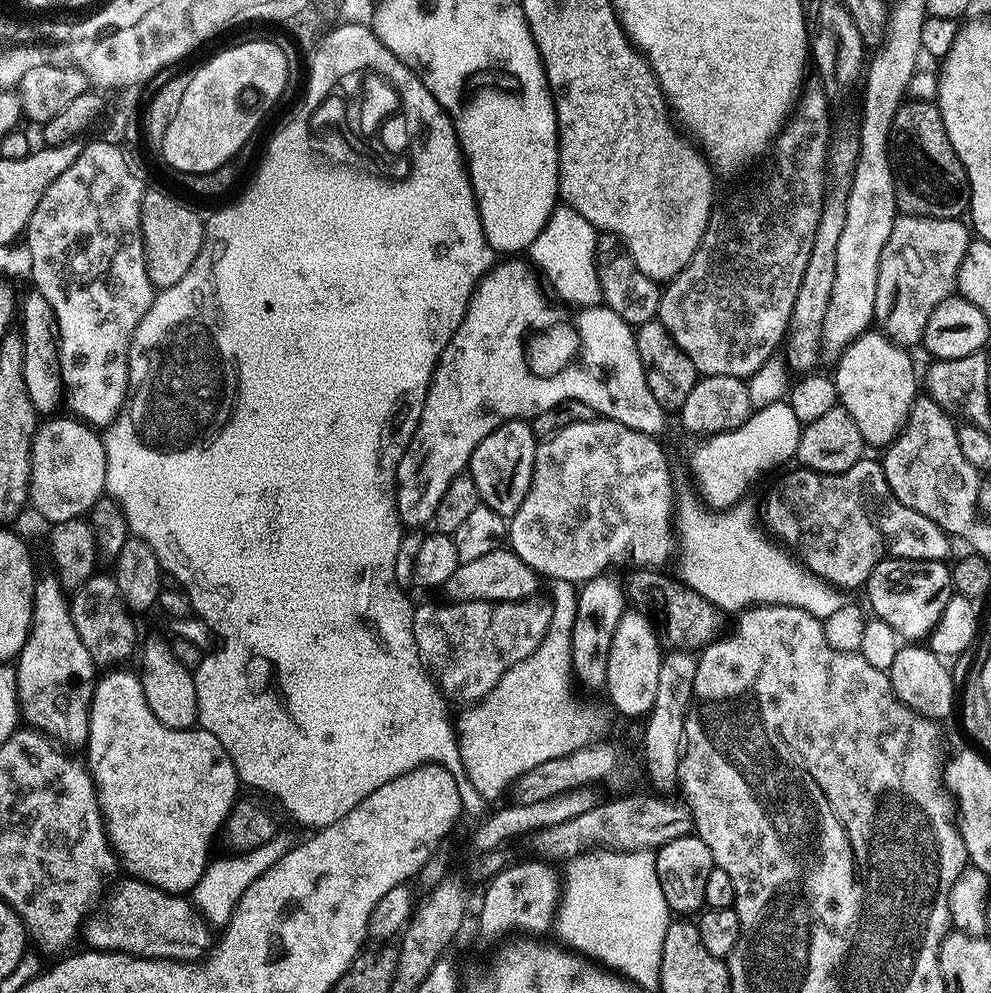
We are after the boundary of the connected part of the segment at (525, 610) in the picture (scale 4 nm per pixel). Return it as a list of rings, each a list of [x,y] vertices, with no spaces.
[[[446,600],[446,602],[440,604],[438,602],[426,602],[419,606],[419,604],[413,609],[414,614],[412,618],[413,622],[413,634],[414,642],[417,644],[417,652],[420,655],[420,660],[424,666],[424,671],[428,673],[432,678],[433,684],[440,689],[441,693],[449,701],[452,700],[459,706],[471,706],[476,703],[477,700],[482,699],[486,694],[490,694],[490,690],[494,690],[494,686],[498,686],[498,682],[502,678],[502,674],[506,674],[506,670],[510,670],[510,666],[518,666],[518,662],[522,662],[526,658],[530,658],[530,654],[534,654],[536,647],[542,642],[543,634],[540,633],[540,624],[548,624],[552,617],[552,609],[546,603],[536,604],[535,601],[489,601],[489,600],[462,600],[453,601]]]

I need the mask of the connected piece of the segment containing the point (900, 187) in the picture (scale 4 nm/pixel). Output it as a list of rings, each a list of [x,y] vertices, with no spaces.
[[[912,98],[901,104],[890,126],[888,157],[892,163],[892,173],[896,176],[894,178],[896,207],[903,215],[954,220],[963,217],[969,211],[972,188],[968,185],[968,175],[958,154],[954,154],[954,146],[950,146],[950,138],[942,122],[942,114],[935,103]]]

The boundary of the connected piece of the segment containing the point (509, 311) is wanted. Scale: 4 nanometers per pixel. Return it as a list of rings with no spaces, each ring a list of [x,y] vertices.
[[[508,258],[505,260],[508,260],[505,264],[497,263],[492,271],[484,275],[480,280],[480,285],[472,292],[466,314],[462,318],[454,338],[450,338],[446,350],[442,350],[440,360],[436,363],[436,369],[432,372],[432,381],[428,387],[426,402],[422,406],[422,414],[420,415],[417,429],[414,430],[412,441],[406,446],[405,453],[402,454],[402,458],[396,467],[394,483],[395,509],[396,515],[399,516],[399,522],[405,529],[420,530],[416,528],[422,527],[423,524],[431,525],[435,521],[436,507],[438,502],[442,502],[442,494],[446,494],[446,486],[450,486],[450,482],[454,482],[454,478],[458,473],[467,469],[478,442],[482,442],[482,438],[486,438],[486,434],[490,434],[495,428],[505,424],[507,420],[528,420],[531,417],[542,414],[542,410],[550,410],[550,406],[558,406],[558,402],[577,400],[578,402],[586,402],[586,406],[590,406],[590,410],[594,410],[597,417],[622,422],[622,426],[630,426],[630,430],[638,430],[647,436],[659,437],[661,435],[660,431],[664,428],[666,411],[655,401],[655,396],[651,392],[650,386],[647,385],[647,376],[643,370],[642,358],[639,356],[633,325],[628,324],[622,318],[618,318],[618,314],[614,314],[614,310],[603,306],[581,308],[575,313],[576,317],[571,320],[566,313],[559,312],[555,308],[555,306],[557,307],[555,303],[552,303],[553,305],[548,304],[549,297],[547,295],[544,297],[540,294],[538,284],[534,280],[533,271],[530,268],[528,270],[518,261],[521,259]]]

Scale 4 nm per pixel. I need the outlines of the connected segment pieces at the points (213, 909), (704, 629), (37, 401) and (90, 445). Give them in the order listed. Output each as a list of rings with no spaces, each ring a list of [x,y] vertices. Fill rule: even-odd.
[[[284,830],[277,831],[270,842],[266,842],[257,848],[250,848],[243,851],[237,860],[216,860],[213,859],[208,865],[208,869],[198,878],[190,893],[190,899],[196,905],[200,915],[208,921],[209,925],[226,926],[232,920],[232,915],[236,913],[238,902],[246,894],[249,888],[257,878],[262,875],[270,866],[274,866],[283,858],[283,856],[294,846],[294,839]]]
[[[633,567],[631,571],[632,572],[626,573],[624,581],[622,580],[622,587],[627,603],[631,605],[636,612],[647,614],[652,624],[659,626],[662,632],[662,627],[664,627],[665,633],[663,632],[663,635],[666,637],[666,640],[666,635],[668,635],[668,640],[672,643],[672,646],[684,646],[680,644],[686,644],[690,647],[687,649],[700,650],[703,649],[704,645],[710,644],[713,640],[717,639],[718,633],[721,631],[721,629],[719,630],[721,613],[708,600],[703,600],[703,598],[701,598],[694,589],[688,587],[687,584],[679,582],[678,580],[676,582],[663,576],[665,574],[663,571],[638,567]]]
[[[29,290],[19,301],[18,331],[22,340],[22,378],[26,378],[26,394],[30,394],[30,402],[34,402],[37,413],[55,413],[57,404],[59,406],[62,400],[60,350],[56,343],[50,302],[46,302],[40,292]]]
[[[57,415],[55,418],[48,418],[48,420],[37,427],[34,438],[32,439],[32,465],[30,466],[30,482],[28,483],[28,498],[31,507],[36,507],[36,512],[41,516],[42,519],[48,520],[49,525],[61,524],[67,520],[79,520],[85,514],[91,513],[94,502],[98,502],[101,496],[105,495],[108,483],[106,482],[106,450],[104,449],[104,441],[102,439],[101,433],[97,429],[87,425],[83,420],[78,420],[75,418],[69,418],[67,415],[60,416]]]

